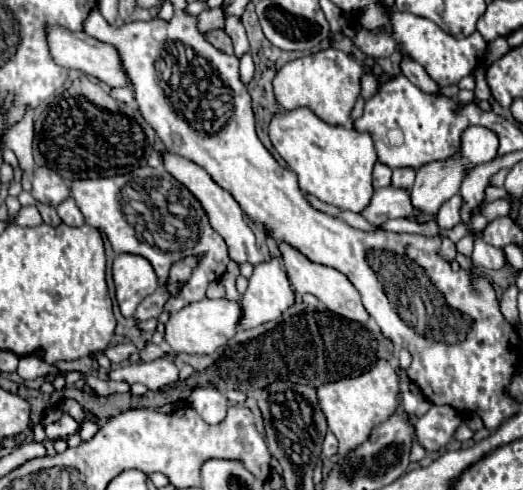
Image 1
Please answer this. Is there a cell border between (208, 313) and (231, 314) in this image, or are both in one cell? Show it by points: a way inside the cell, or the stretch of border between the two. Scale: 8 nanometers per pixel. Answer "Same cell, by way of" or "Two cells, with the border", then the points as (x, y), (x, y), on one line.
Same cell, by way of (220, 318)

